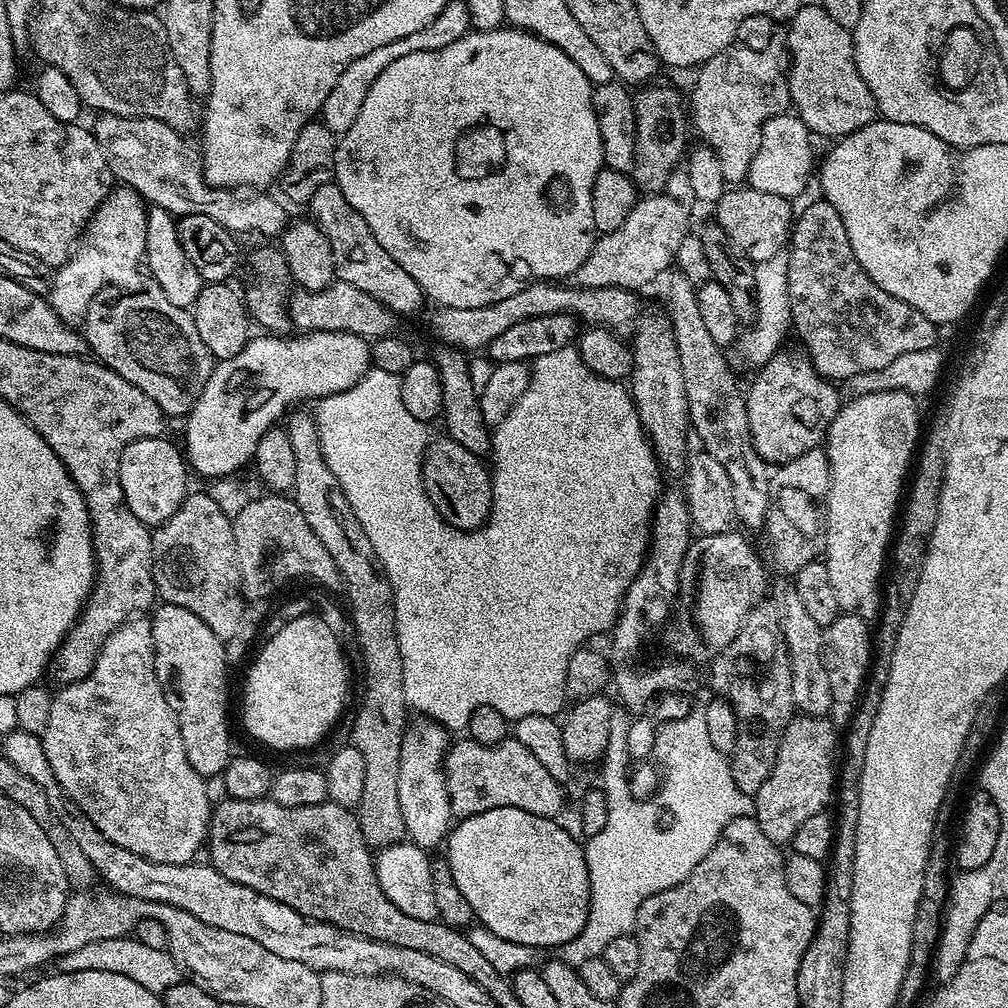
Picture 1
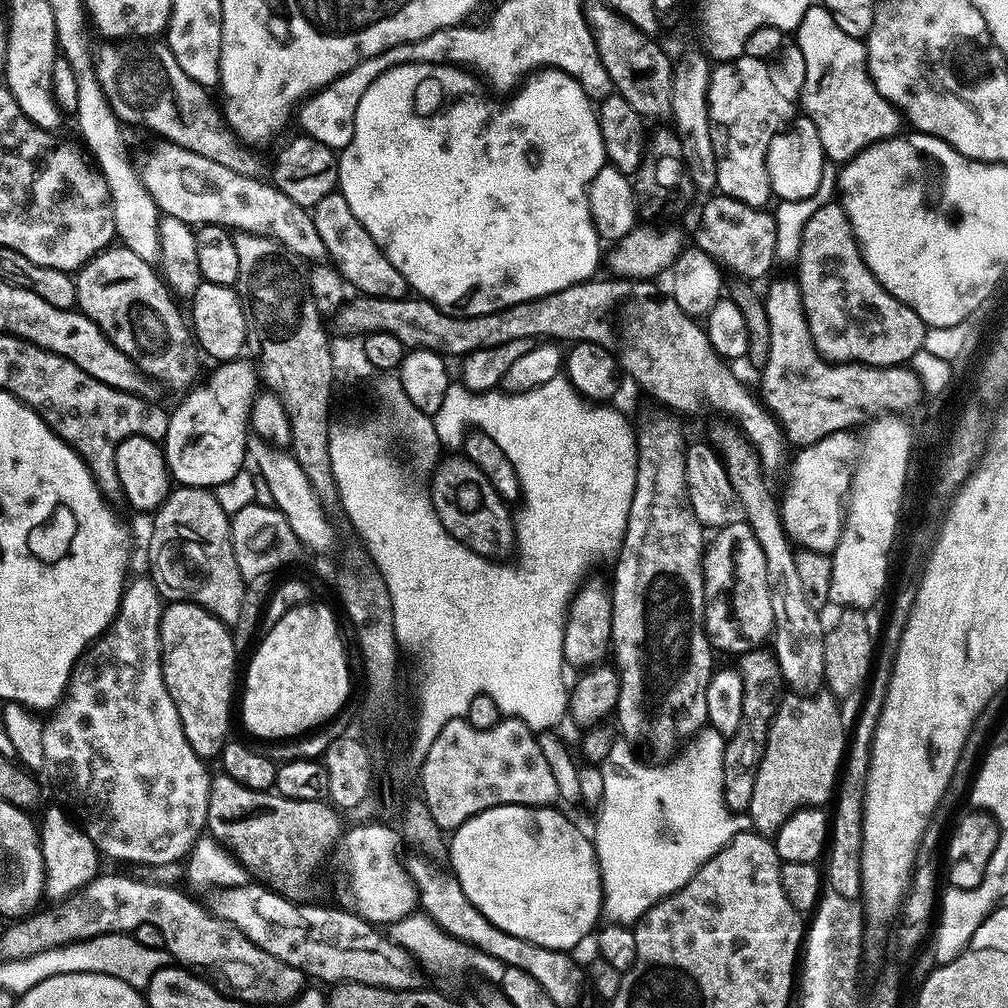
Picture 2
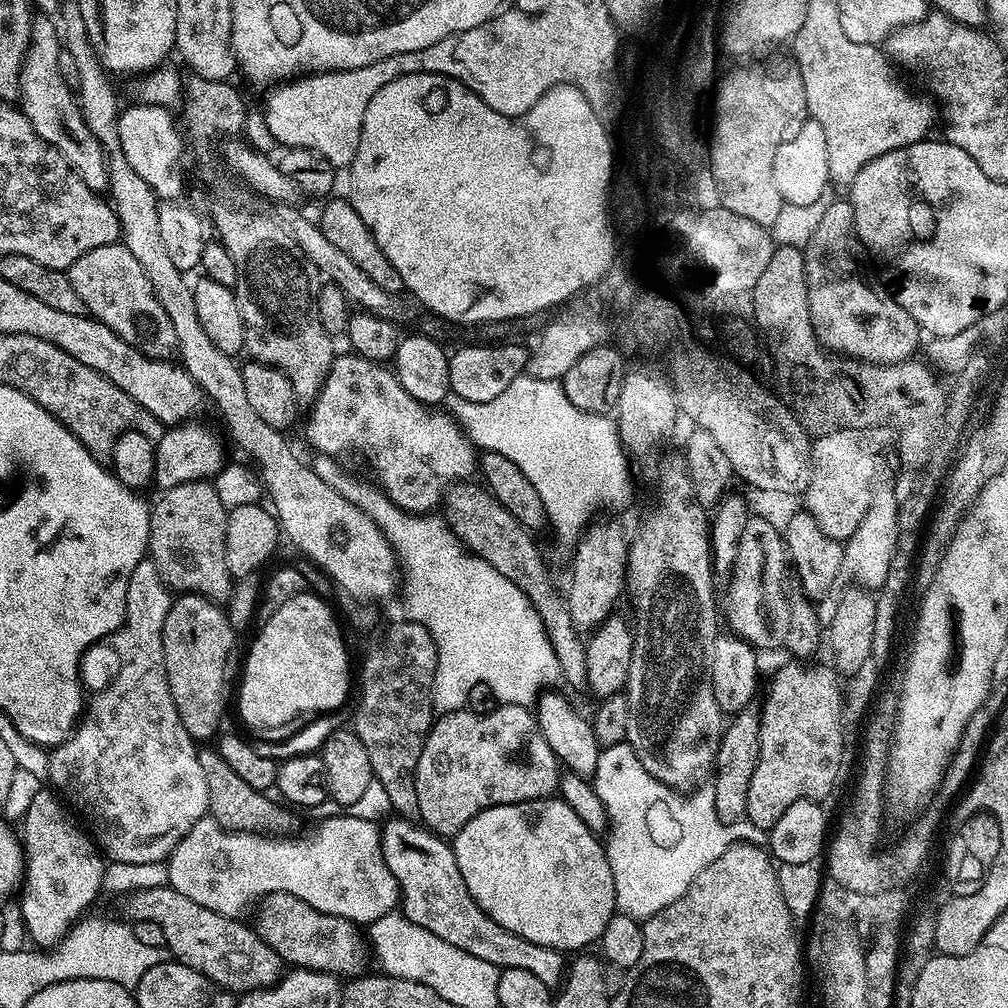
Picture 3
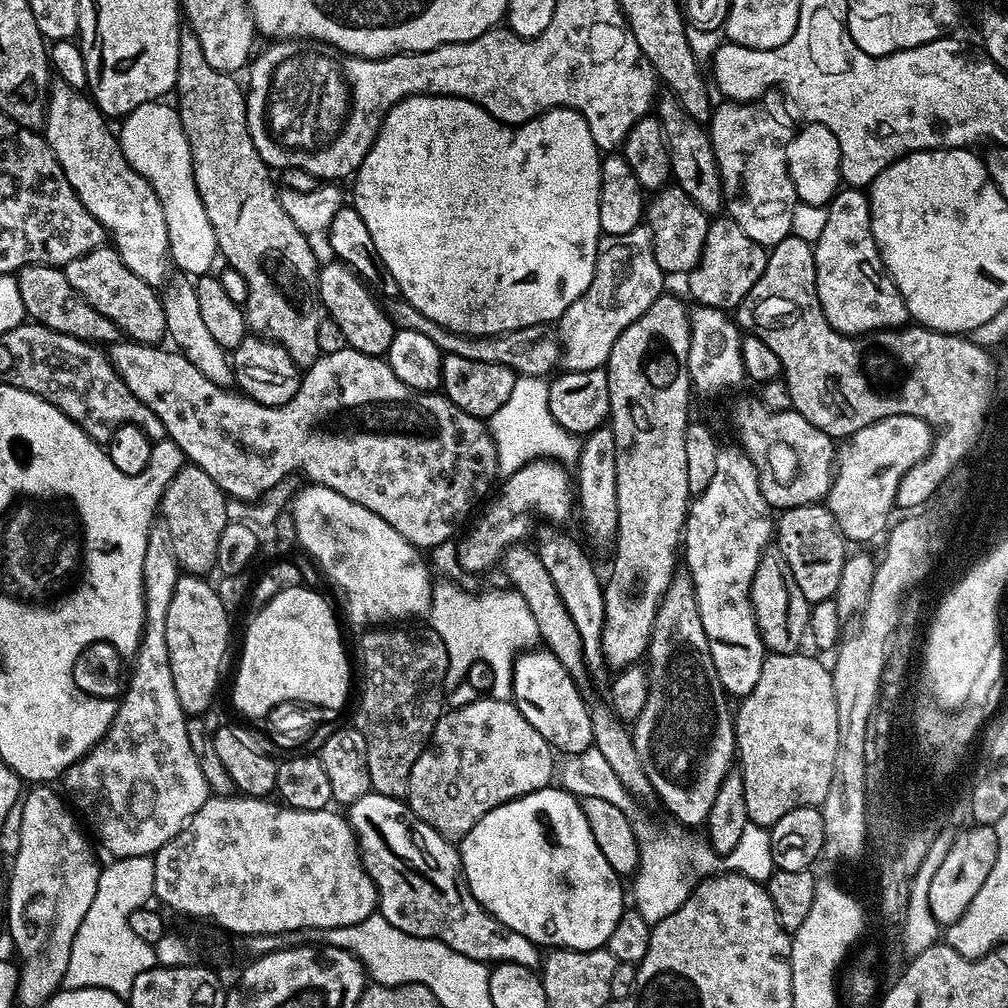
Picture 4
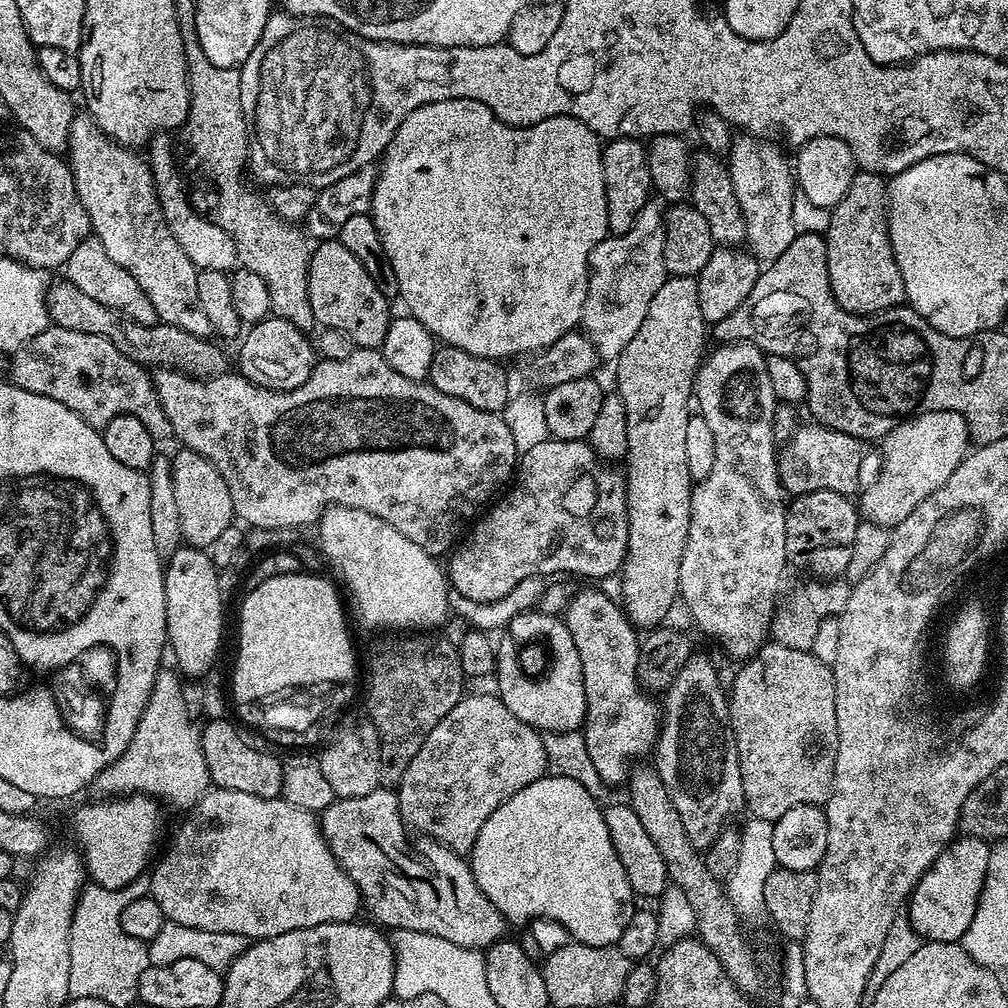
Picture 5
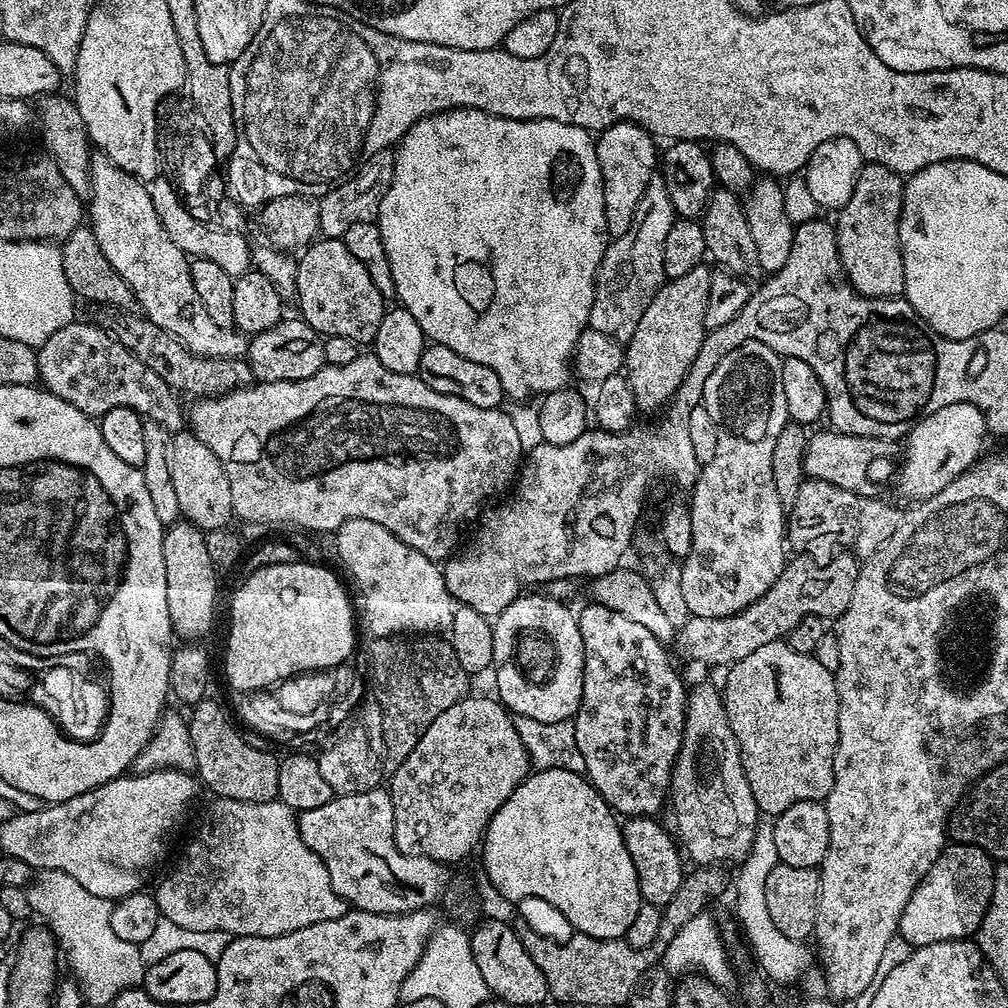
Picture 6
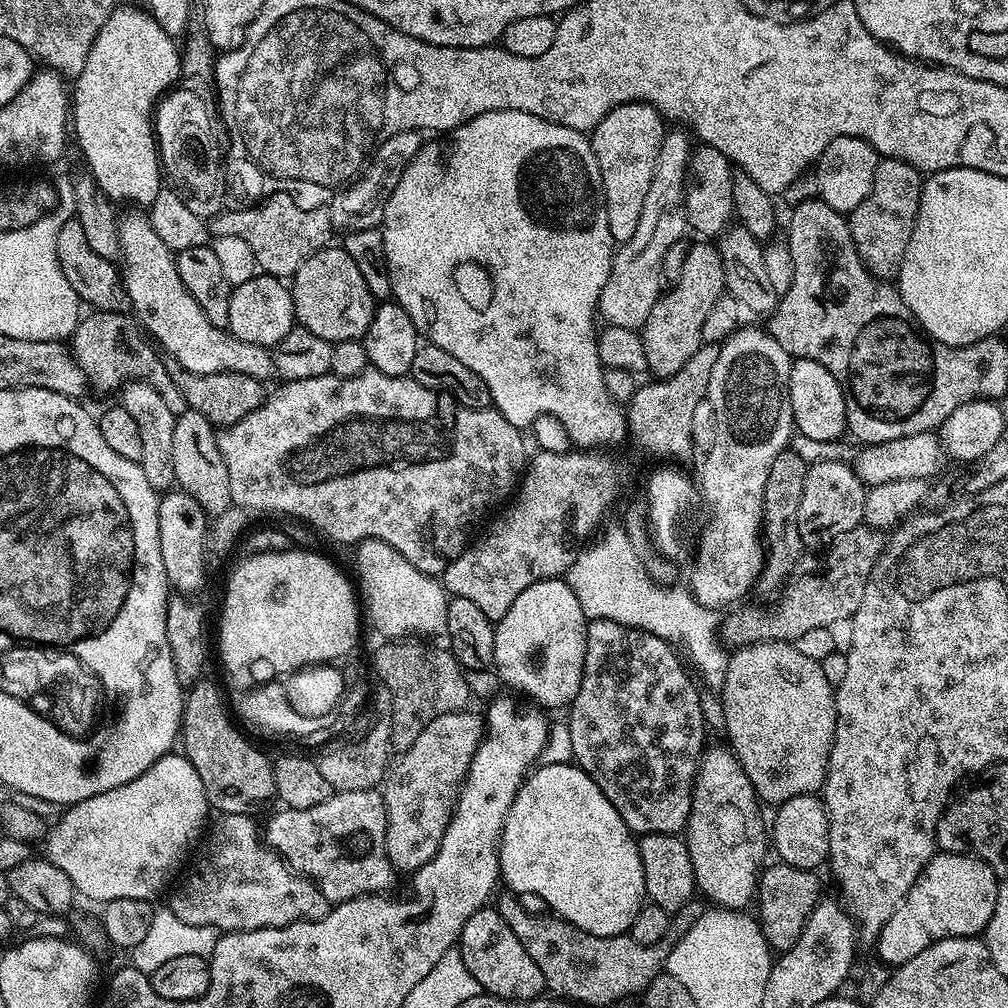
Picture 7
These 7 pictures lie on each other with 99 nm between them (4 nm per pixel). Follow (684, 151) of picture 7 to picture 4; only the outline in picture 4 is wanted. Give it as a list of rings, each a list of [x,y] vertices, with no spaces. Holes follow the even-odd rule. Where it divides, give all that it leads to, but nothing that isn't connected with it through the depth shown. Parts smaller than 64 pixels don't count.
[[[647,226],[631,228],[626,234],[617,236],[601,235],[600,244],[596,248],[596,269],[590,286],[564,311],[558,321],[558,339],[562,349],[562,364],[567,371],[581,372],[582,370],[594,370],[604,368],[610,358],[610,352],[614,350],[614,344],[626,326],[630,326],[665,291],[664,279],[666,273],[659,268],[655,261],[655,246],[652,240],[652,230]]]

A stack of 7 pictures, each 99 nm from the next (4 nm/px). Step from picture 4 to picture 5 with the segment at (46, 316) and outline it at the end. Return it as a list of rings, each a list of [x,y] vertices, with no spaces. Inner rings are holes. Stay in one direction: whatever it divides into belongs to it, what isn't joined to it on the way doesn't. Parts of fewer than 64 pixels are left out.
[[[59,279],[53,284],[51,281],[44,293],[44,305],[48,311],[48,318],[55,327],[78,330],[78,334],[98,334],[114,342],[114,346],[118,346],[118,350],[122,350],[126,358],[141,366],[149,366],[148,364],[171,366],[177,372],[184,372],[187,376],[197,378],[222,376],[229,371],[228,360],[224,357],[223,350],[219,348],[221,347],[219,343],[211,344],[213,342],[211,339],[195,336],[186,330],[178,330],[178,326],[159,322],[139,324],[110,310],[110,306],[102,306],[102,302],[94,302],[94,298],[82,294],[82,290],[78,290],[78,286],[71,284],[68,279]]]

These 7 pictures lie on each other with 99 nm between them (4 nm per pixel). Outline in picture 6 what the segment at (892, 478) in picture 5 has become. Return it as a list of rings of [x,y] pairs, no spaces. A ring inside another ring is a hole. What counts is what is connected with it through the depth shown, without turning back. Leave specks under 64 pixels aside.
[[[972,404],[942,406],[942,410],[930,414],[925,420],[918,420],[906,437],[908,449],[900,468],[901,490],[912,502],[929,500],[981,459],[984,436],[988,435],[983,413]]]

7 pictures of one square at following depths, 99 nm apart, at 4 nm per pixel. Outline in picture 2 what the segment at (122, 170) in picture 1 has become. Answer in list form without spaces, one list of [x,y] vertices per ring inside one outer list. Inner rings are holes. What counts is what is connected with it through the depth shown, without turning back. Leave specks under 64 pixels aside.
[[[156,143],[160,144],[153,146],[144,165],[139,165],[138,173],[163,215],[193,226],[217,224],[236,232],[274,238],[304,262],[320,262],[327,257],[328,251],[322,246],[322,238],[318,238],[318,226],[314,226],[311,211],[298,206],[294,198],[286,198],[275,184],[256,176],[238,174],[230,170],[230,166],[210,162],[210,158],[194,154],[194,150],[182,150],[177,144]]]

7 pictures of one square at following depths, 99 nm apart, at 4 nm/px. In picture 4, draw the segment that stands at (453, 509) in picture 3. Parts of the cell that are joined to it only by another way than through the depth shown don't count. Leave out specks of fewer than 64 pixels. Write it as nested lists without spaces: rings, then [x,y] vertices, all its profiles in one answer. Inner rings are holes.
[[[515,544],[505,549],[502,557],[502,568],[511,584],[509,584],[524,600],[528,607],[528,612],[534,614],[535,625],[538,626],[540,640],[552,652],[562,666],[574,678],[580,678],[583,674],[584,655],[586,649],[578,634],[578,628],[574,625],[574,620],[566,610],[561,596],[554,586],[553,578],[550,577],[546,566],[542,565],[539,553],[533,547],[526,547],[526,544]]]

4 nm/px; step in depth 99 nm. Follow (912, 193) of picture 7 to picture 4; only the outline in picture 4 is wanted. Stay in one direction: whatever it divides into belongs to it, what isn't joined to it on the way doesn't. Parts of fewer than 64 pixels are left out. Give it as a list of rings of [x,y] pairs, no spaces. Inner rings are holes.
[[[841,187],[826,207],[826,226],[814,245],[816,293],[826,322],[835,332],[857,338],[907,325],[908,307],[888,277],[876,245],[867,191]]]

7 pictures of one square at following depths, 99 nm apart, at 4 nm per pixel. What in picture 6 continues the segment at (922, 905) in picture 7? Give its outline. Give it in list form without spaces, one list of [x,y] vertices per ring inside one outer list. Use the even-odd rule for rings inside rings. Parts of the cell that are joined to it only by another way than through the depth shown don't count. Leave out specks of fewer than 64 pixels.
[[[949,843],[906,902],[899,935],[911,946],[971,937],[992,901],[996,870],[992,857],[978,846]]]

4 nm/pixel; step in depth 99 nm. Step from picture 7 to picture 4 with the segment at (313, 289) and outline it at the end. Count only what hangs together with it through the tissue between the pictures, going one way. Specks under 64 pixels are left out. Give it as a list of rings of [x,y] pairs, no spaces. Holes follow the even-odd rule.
[[[331,263],[319,269],[319,287],[328,288],[328,293],[325,291],[322,296],[322,304],[327,315],[344,333],[347,347],[367,356],[383,357],[390,350],[390,342],[397,331],[392,326],[392,319],[382,304],[379,304],[381,301],[374,295],[373,289],[367,283],[362,282],[347,264]]]

